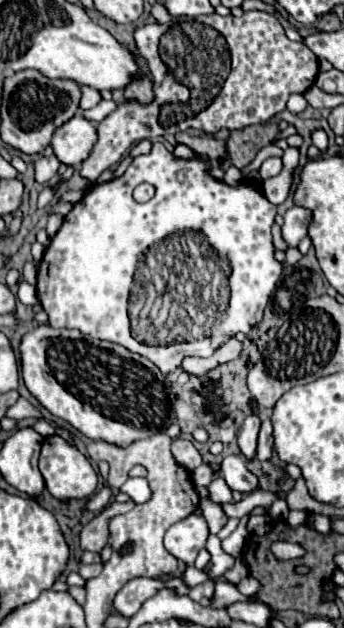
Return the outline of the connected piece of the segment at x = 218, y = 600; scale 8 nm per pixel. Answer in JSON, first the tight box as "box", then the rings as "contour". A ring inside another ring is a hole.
{"box":[200,580,246,608],"contour":[[[216,580],[214,582],[214,596],[210,598],[202,598],[200,600],[200,605],[202,606],[214,606],[214,608],[228,608],[232,602],[236,600],[244,600],[246,596],[242,596],[238,592],[238,588],[226,580]]]}

